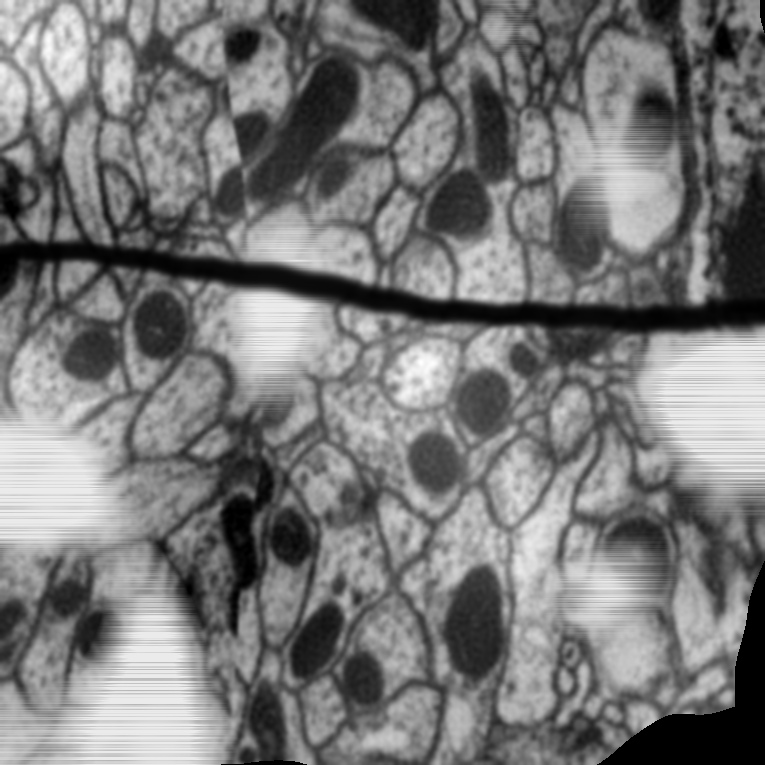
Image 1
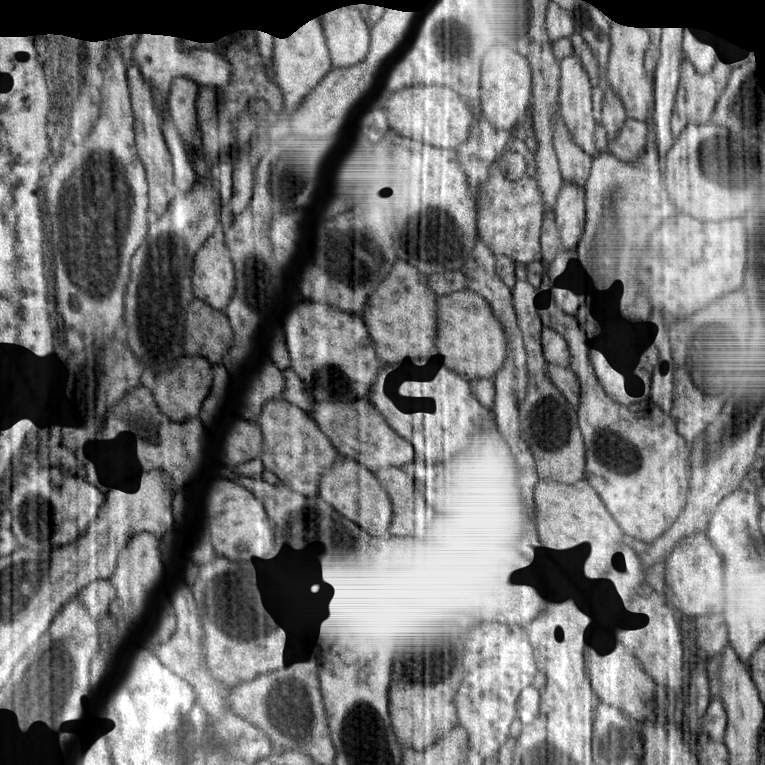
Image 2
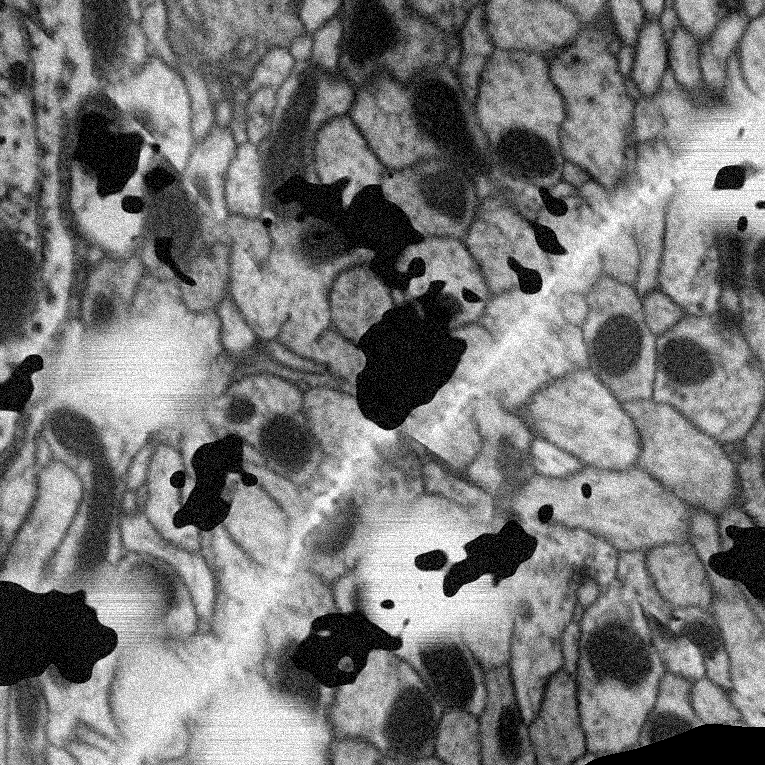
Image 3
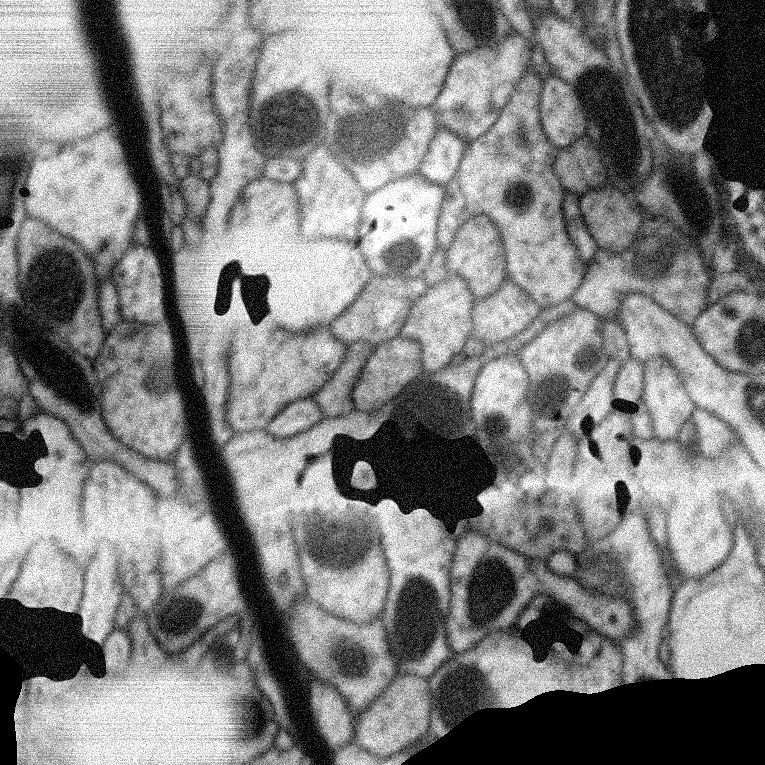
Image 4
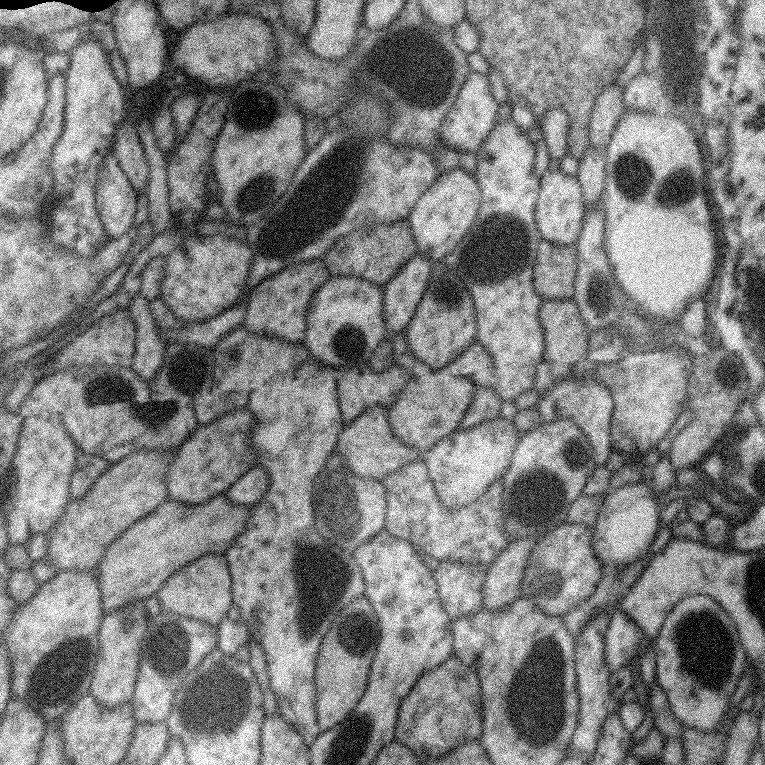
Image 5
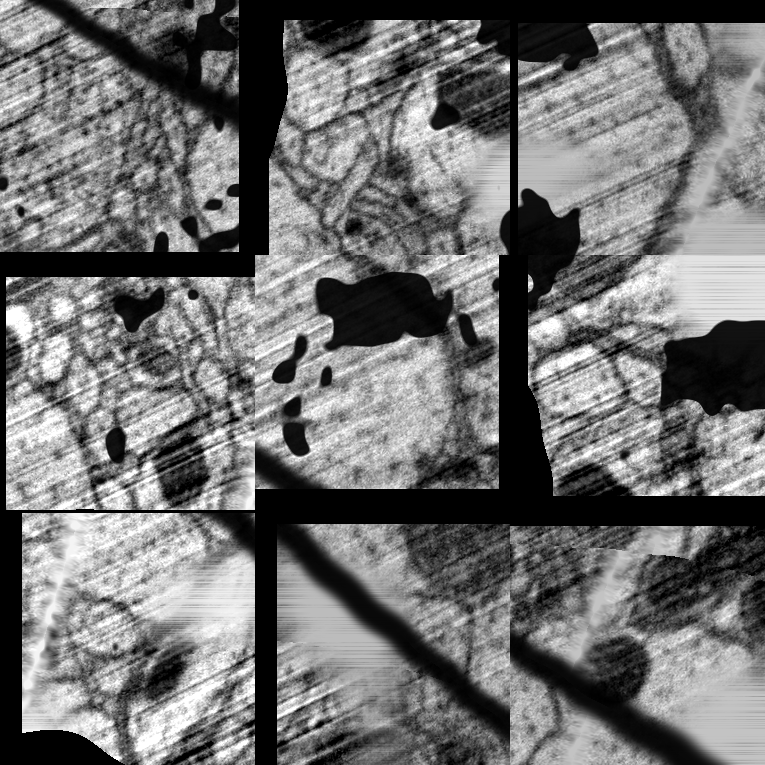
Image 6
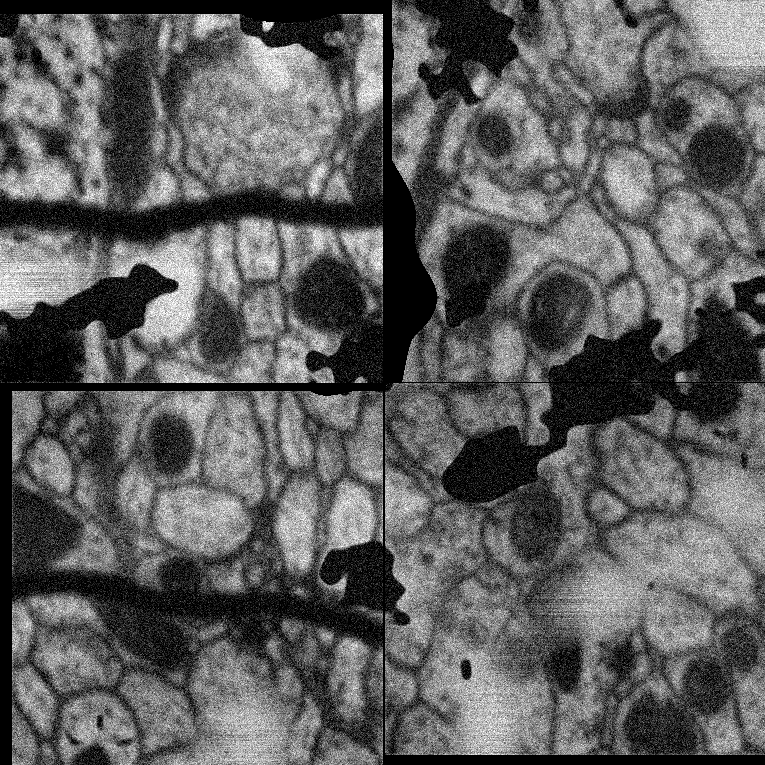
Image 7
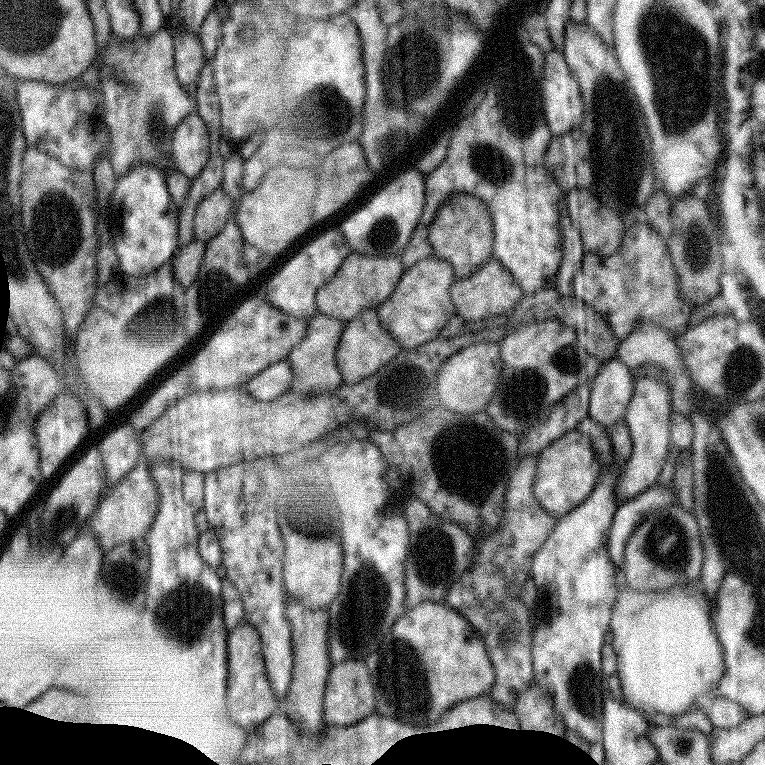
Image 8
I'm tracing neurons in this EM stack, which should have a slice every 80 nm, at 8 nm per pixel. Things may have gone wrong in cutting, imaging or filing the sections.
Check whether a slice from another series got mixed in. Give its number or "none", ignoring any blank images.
6

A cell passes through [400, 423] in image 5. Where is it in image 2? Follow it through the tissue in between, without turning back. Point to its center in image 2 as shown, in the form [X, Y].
[295, 450]

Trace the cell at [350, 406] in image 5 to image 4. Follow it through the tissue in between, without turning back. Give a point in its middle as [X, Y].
[383, 305]

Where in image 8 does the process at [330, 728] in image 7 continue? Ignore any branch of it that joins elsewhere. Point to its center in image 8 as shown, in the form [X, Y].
[187, 262]

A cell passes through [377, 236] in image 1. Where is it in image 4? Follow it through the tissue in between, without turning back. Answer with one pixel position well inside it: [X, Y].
[444, 158]

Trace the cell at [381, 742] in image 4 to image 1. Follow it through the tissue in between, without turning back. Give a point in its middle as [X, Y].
[324, 709]

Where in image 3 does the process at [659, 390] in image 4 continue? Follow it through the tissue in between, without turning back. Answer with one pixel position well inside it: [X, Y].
[165, 469]

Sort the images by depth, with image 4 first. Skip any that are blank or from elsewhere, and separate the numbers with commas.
4, 2, 8, 3, 1, 7, 5

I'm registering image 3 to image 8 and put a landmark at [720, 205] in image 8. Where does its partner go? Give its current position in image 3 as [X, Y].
[76, 258]

